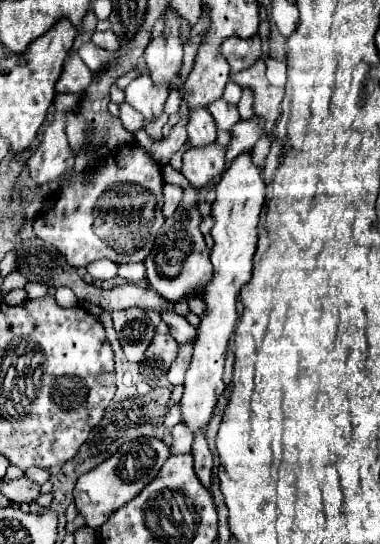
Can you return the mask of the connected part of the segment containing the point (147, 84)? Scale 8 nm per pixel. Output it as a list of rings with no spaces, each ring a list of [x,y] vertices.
[[[142,67],[142,73],[130,81],[130,85],[124,89],[126,101],[144,115],[146,121],[162,113],[162,105],[168,97],[166,85],[154,85],[148,69]]]

